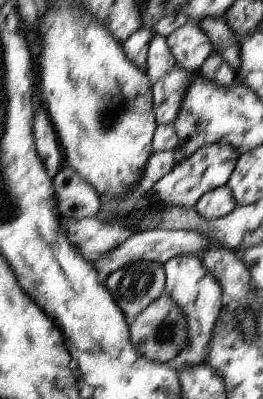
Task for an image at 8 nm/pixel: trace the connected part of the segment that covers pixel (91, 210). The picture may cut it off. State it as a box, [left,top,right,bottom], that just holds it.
[53,164,102,220]

